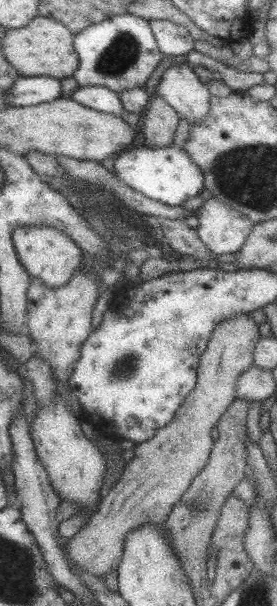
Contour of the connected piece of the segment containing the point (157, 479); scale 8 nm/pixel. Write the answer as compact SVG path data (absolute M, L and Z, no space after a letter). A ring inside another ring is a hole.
M235 314L235 317L221 321L213 329L205 350L199 357L195 386L183 399L181 406L175 411L173 418L166 426L159 428L153 437L134 445L134 456L122 466L117 482L111 486L105 496L101 497L95 512L91 513L85 524L68 540L64 554L73 565L77 565L81 571L85 570L85 573L91 576L103 578L105 574L116 571L123 554L126 534L133 532L146 522L163 524L173 504L178 502L195 475L208 461L214 443L210 436L211 429L215 427L225 409L236 399L237 378L253 364L254 346L260 338L258 327L248 317L248 314Z

